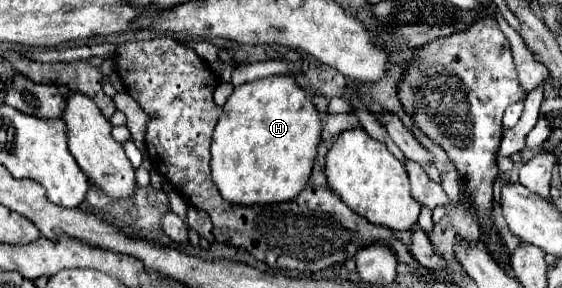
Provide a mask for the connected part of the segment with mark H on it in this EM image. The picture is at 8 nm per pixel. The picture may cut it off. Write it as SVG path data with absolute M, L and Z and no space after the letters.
M272 75L234 89L212 137L212 181L234 205L274 205L292 201L306 187L322 119L310 95L292 77Z

